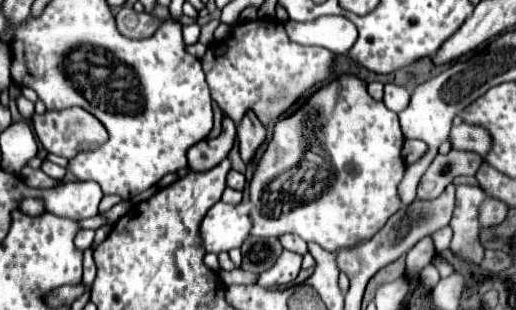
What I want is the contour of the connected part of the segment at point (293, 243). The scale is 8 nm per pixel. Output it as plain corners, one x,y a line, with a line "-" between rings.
286,235
280,239
280,243
284,245
284,249
292,251
292,253
298,253
298,255
306,255
308,253
308,245
306,241
302,241
300,237
294,237
294,235

